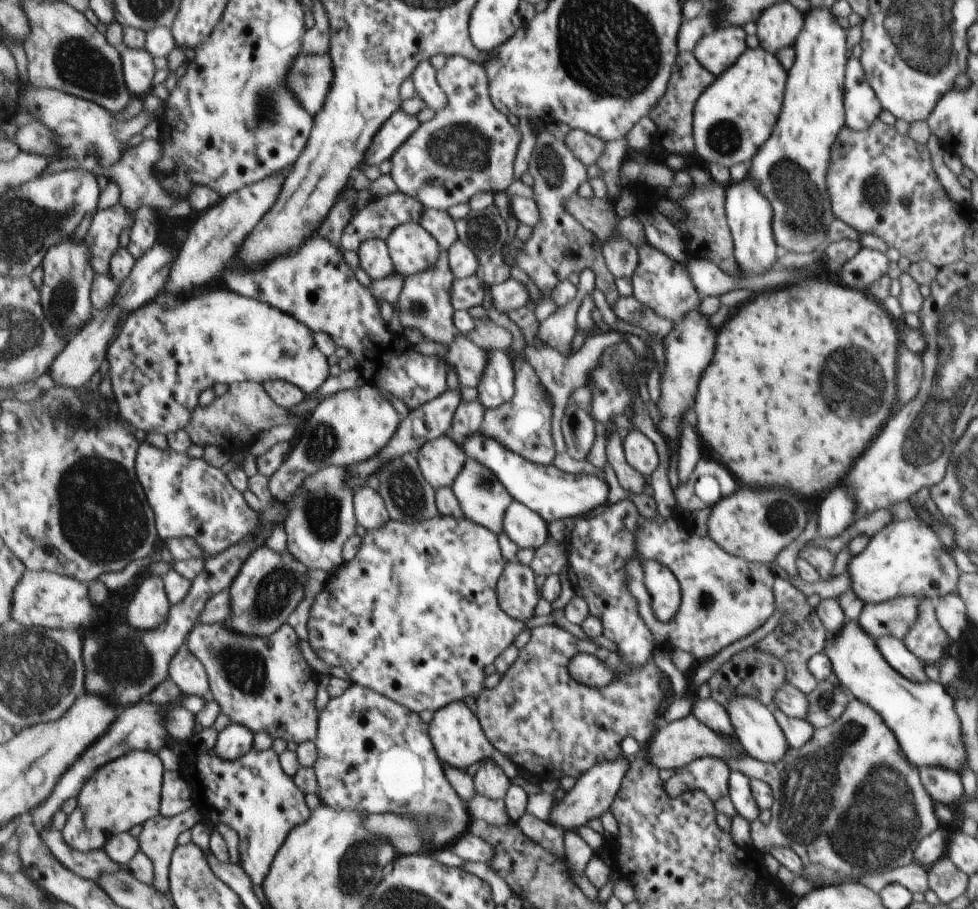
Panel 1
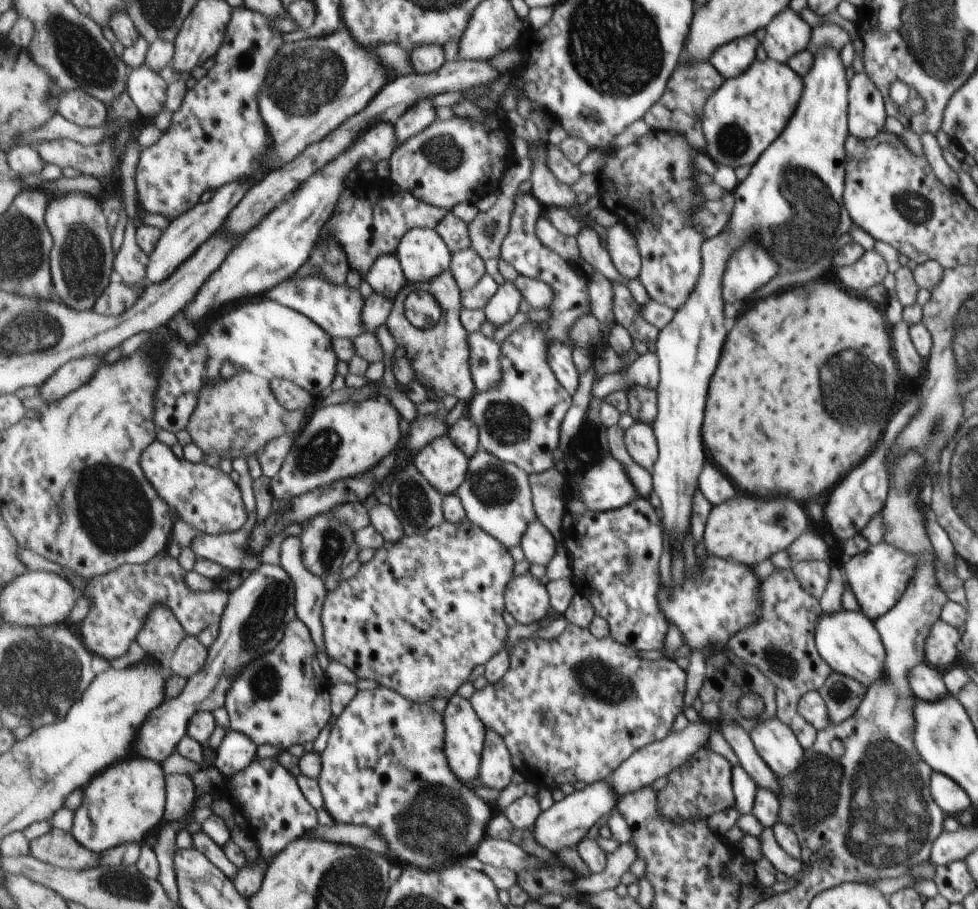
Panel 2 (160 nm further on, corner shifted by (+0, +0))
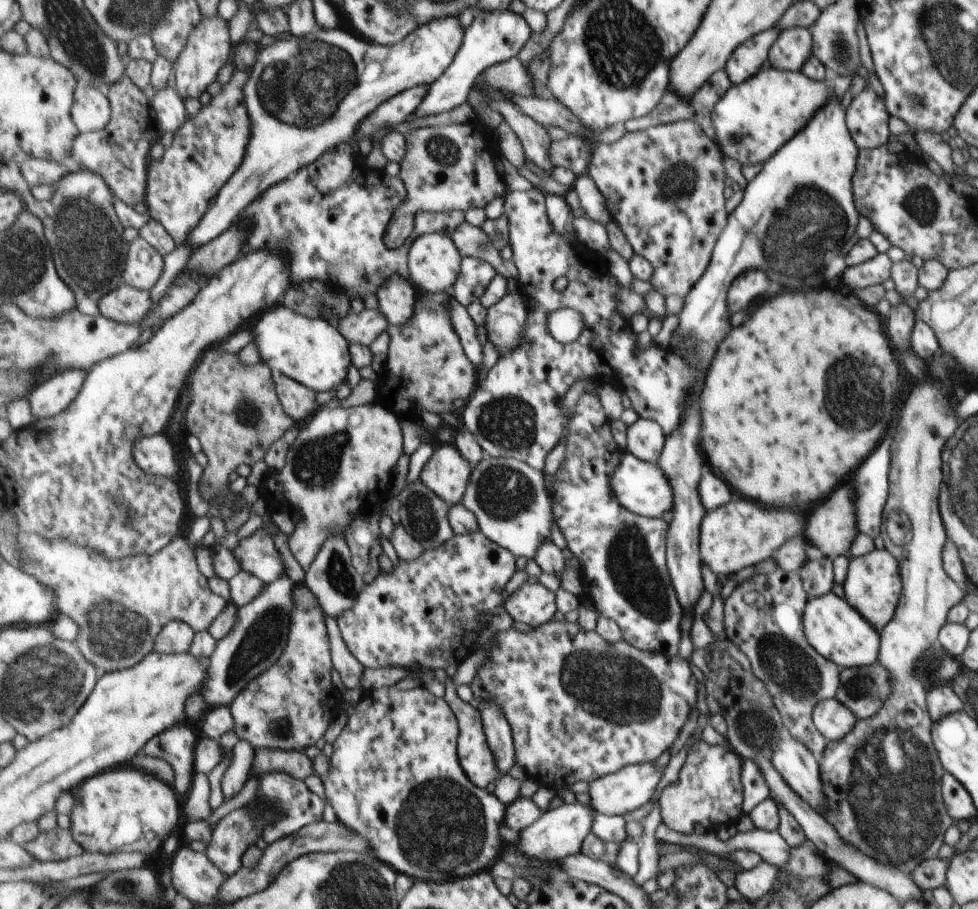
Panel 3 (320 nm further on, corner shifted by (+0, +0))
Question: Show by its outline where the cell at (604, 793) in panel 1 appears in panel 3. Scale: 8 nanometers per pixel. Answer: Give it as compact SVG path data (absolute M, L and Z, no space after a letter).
M577 802L563 804L556 809L551 809L542 814L542 817L529 828L520 832L518 845L515 848L525 856L537 861L558 862L561 859L578 855L582 852L584 841L592 832L594 824L594 812L592 806L581 806Z

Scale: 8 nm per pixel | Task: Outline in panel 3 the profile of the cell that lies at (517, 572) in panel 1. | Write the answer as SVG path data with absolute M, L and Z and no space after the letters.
M525 581L504 603L506 612L515 620L530 627L545 625L553 620L558 610L558 595L543 583Z

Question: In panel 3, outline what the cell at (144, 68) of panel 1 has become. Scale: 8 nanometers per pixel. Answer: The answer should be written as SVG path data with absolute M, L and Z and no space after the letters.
M167 86L164 89L157 89L155 92L148 92L157 111L158 121L163 132L171 132L173 136L178 133L190 119L189 112L183 104L182 96L177 88Z

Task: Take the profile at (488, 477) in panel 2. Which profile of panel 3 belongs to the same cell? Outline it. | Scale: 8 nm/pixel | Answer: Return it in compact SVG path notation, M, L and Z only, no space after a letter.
M485 452L486 456L474 467L470 478L464 505L477 515L480 530L499 546L506 547L516 558L534 559L545 542L550 541L553 522L556 523L551 492L545 486L545 476L530 464L511 457L495 458Z

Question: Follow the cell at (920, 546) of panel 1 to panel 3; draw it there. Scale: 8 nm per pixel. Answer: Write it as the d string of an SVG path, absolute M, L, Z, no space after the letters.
M873 549L866 555L852 557L849 561L846 579L842 582L844 598L877 632L885 628L894 616L893 608L897 608L900 600L897 560L885 549Z

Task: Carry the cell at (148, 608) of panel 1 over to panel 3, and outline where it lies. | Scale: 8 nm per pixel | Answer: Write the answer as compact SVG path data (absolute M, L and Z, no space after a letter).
M181 621L170 622L154 642L154 651L165 654L186 653L192 647L196 630Z

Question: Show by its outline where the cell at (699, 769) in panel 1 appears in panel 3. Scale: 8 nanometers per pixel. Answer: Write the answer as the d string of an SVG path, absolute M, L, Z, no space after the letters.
M701 740L695 741L686 752L685 761L679 770L677 780L665 787L660 794L659 810L661 823L667 826L667 828L672 828L676 833L681 833L683 835L689 835L695 831L715 832L717 830L723 830L723 826L731 826L732 824L738 823L739 817L747 815L747 813L743 812L743 783L741 778L742 762L745 757L746 753L740 750L733 750L729 744L710 745Z

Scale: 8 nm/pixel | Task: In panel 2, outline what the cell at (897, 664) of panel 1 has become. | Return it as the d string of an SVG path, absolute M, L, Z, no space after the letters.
M923 664L910 670L908 683L914 696L926 703L935 702L947 694L940 670L928 668Z

